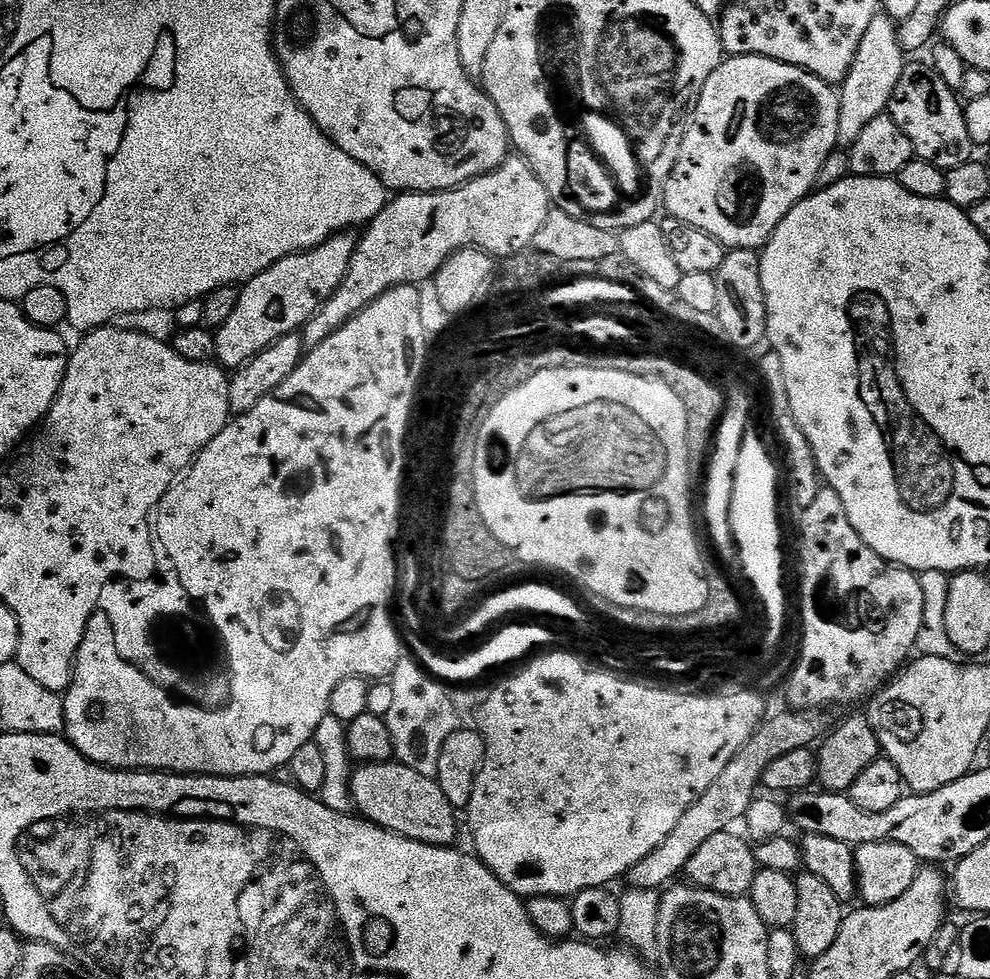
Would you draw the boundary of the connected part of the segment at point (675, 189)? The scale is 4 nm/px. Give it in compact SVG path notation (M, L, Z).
M728 56L723 64L719 64L710 74L706 86L702 86L700 100L696 104L688 126L688 132L680 147L680 153L676 159L674 170L670 174L670 182L666 182L664 191L663 207L667 215L674 220L681 220L685 226L697 228L722 242L725 249L751 248L753 250L763 249L768 243L774 230L798 206L798 202L805 200L816 188L818 170L822 170L822 162L830 153L838 148L838 114L840 113L840 98L837 89L828 84L822 78L802 70L798 66L790 66L786 62L778 62L774 58L762 58L761 56Z

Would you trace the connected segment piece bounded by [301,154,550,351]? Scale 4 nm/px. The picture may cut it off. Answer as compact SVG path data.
M509 155L508 159L503 160L493 172L488 172L485 176L478 176L470 183L464 184L461 188L452 188L448 192L402 192L395 198L389 199L384 205L384 209L374 217L370 223L363 229L364 237L361 235L356 243L355 254L351 256L350 266L343 278L343 282L336 288L335 293L324 301L323 306L312 316L311 320L304 325L301 336L307 351L321 345L326 338L330 338L342 326L346 324L352 317L356 317L366 306L370 306L370 302L374 302L382 294L386 294L391 288L396 288L400 284L411 284L413 286L423 285L423 280L431 281L439 268L444 265L450 257L456 252L462 251L463 248L477 248L483 252L487 252L493 258L507 258L516 255L517 252L523 252L532 248L532 239L534 234L538 234L538 229L542 227L542 222L546 222L546 214L550 210L550 201L548 199L548 191L546 186L542 186L542 182L538 180L534 172L528 165L527 160L519 155Z

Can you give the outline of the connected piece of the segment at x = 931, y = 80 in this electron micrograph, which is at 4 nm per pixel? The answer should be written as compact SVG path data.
M905 63L902 78L898 78L898 86L888 103L887 115L892 116L902 134L910 138L915 159L925 160L945 170L962 166L973 159L974 145L970 130L966 130L961 97L942 82L931 63Z

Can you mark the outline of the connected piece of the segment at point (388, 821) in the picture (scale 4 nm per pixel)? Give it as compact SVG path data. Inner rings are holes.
M397 762L361 763L352 774L352 803L363 819L388 832L396 832L423 844L446 848L457 843L457 809L442 794L435 779L423 777Z

